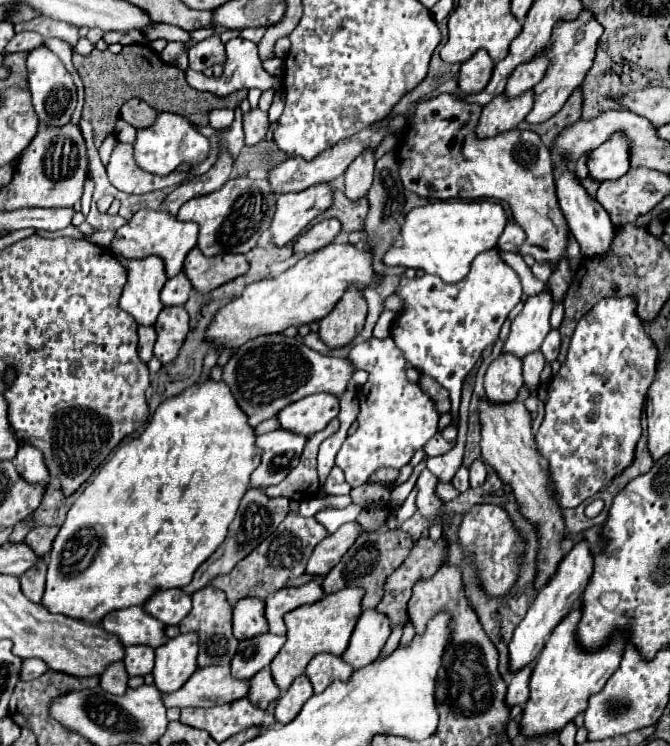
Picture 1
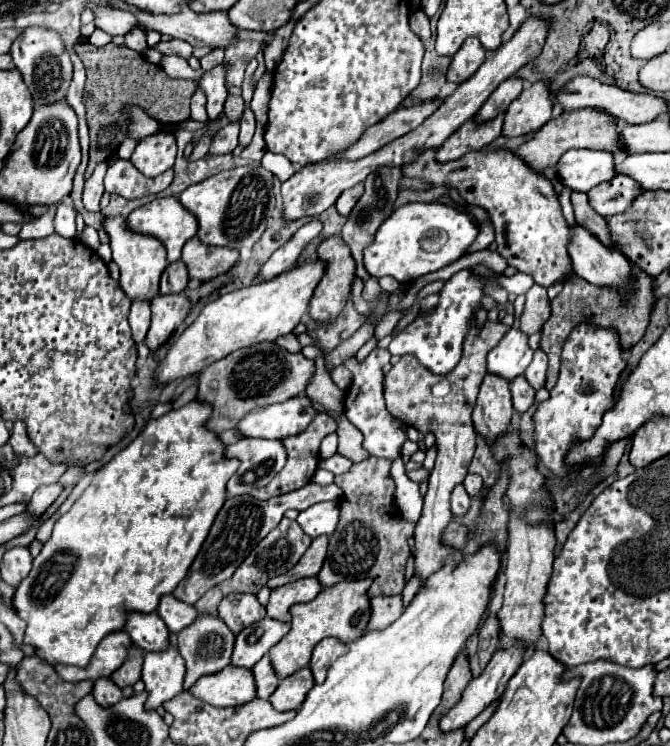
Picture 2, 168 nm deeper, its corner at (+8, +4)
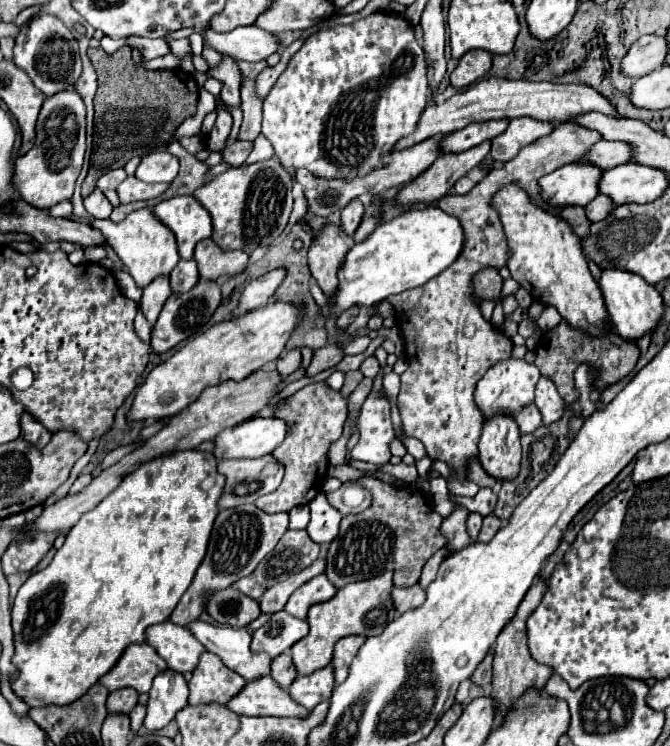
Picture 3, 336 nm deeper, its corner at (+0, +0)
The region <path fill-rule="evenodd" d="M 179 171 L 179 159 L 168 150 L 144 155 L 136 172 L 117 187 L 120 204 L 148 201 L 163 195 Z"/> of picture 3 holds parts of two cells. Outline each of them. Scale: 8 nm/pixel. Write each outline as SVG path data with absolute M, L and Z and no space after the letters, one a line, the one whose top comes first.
M154 151L141 158L135 177L145 183L170 183L180 171L179 159L170 151Z
M128 175L117 187L117 196L120 204L142 202L155 199L169 189L170 183L145 183L135 175Z

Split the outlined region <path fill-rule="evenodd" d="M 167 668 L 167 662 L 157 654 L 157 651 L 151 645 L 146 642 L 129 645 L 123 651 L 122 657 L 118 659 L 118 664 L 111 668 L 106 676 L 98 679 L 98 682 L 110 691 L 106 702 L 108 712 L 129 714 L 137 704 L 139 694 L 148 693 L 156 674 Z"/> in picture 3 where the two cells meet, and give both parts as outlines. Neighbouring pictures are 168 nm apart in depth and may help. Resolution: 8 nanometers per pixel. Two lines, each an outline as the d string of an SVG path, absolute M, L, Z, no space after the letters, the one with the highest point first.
M146 642L131 644L123 651L118 664L106 676L99 678L98 682L109 691L133 688L139 694L148 693L156 674L167 668L167 662L151 645Z
M122 688L110 691L107 696L106 709L108 712L129 714L139 699L139 692L133 688Z

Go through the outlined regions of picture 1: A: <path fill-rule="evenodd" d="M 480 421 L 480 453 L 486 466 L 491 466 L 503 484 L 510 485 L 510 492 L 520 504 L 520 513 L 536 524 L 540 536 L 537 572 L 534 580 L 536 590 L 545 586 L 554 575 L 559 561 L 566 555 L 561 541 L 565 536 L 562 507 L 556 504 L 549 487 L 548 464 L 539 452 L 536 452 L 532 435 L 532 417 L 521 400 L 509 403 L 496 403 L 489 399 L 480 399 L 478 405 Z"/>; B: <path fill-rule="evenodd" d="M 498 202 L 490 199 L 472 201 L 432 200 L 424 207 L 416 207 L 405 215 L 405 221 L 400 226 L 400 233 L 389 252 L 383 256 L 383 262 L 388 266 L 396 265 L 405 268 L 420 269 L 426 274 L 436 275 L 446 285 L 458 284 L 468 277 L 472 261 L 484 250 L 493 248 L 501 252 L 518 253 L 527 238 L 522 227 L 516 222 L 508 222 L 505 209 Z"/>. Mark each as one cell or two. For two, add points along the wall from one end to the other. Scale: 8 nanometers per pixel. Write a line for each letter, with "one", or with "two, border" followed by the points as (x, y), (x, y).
A: one
B: two, border (508, 222), (498, 237), (496, 247)

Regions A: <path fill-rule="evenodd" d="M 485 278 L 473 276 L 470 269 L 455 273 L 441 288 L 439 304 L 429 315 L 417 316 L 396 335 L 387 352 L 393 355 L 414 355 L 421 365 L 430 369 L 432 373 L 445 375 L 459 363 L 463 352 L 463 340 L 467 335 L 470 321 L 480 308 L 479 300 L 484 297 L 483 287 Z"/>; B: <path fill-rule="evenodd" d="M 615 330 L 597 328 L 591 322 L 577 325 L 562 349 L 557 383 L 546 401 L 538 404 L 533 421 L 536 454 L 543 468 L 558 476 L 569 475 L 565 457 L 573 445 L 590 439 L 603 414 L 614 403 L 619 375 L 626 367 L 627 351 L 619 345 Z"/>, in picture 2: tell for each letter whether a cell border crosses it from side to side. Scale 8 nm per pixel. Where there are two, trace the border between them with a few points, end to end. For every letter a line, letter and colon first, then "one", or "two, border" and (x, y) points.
A: one
B: one

